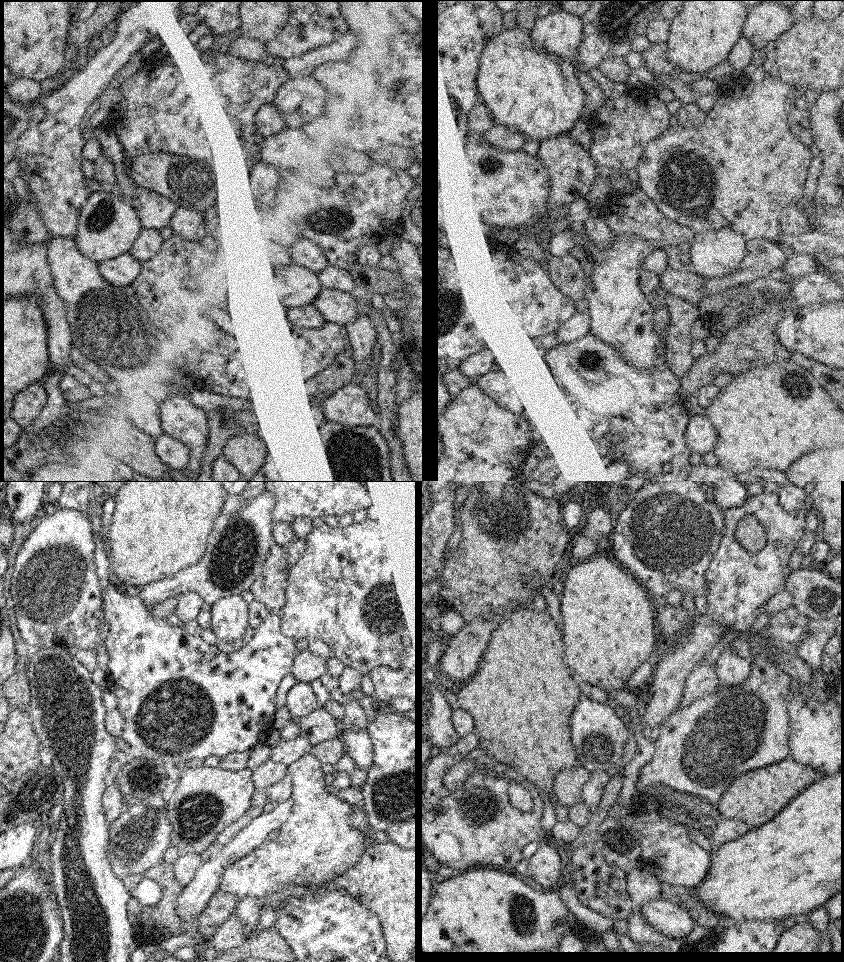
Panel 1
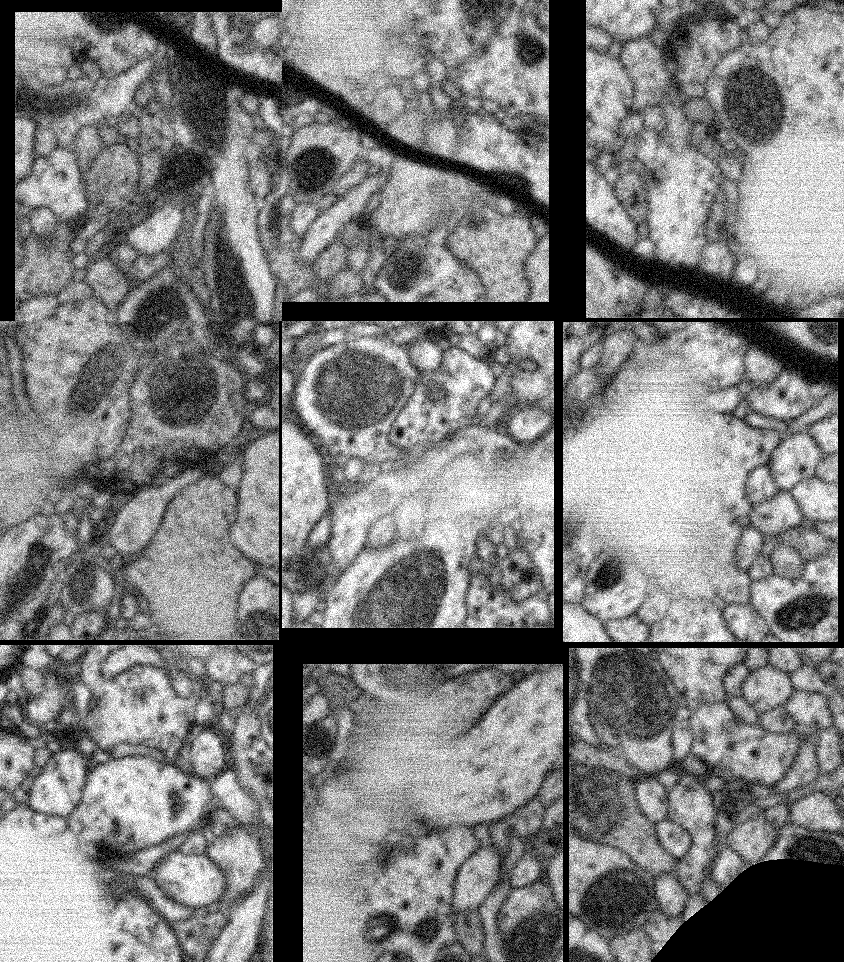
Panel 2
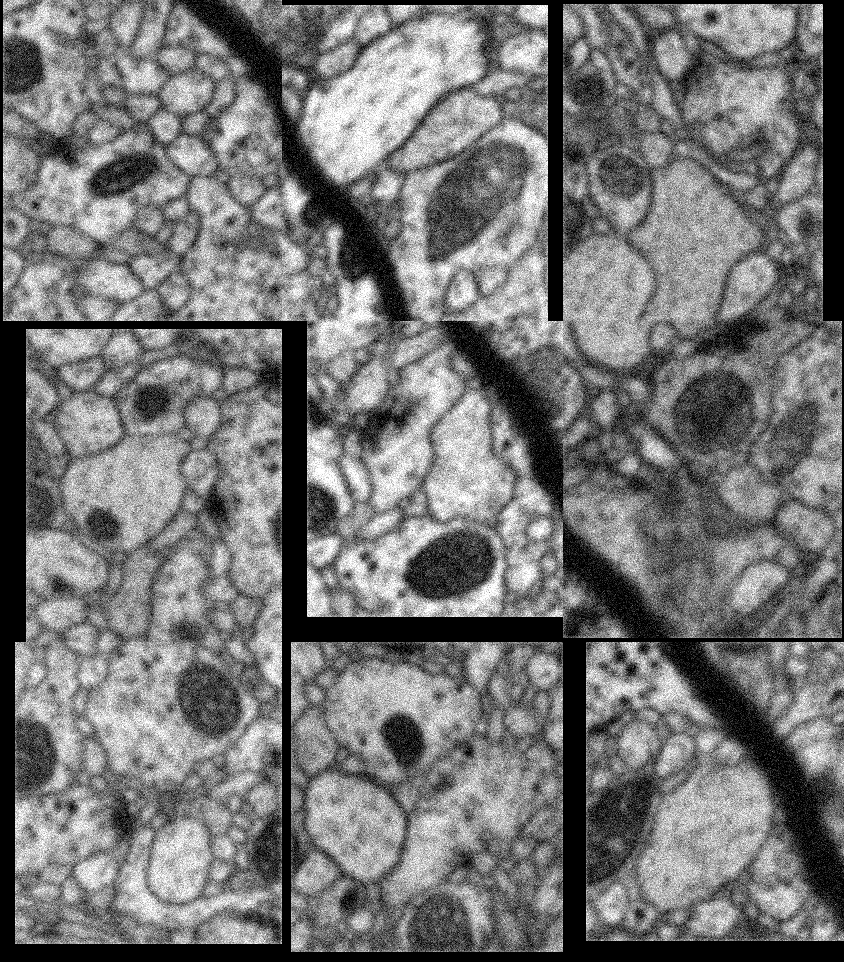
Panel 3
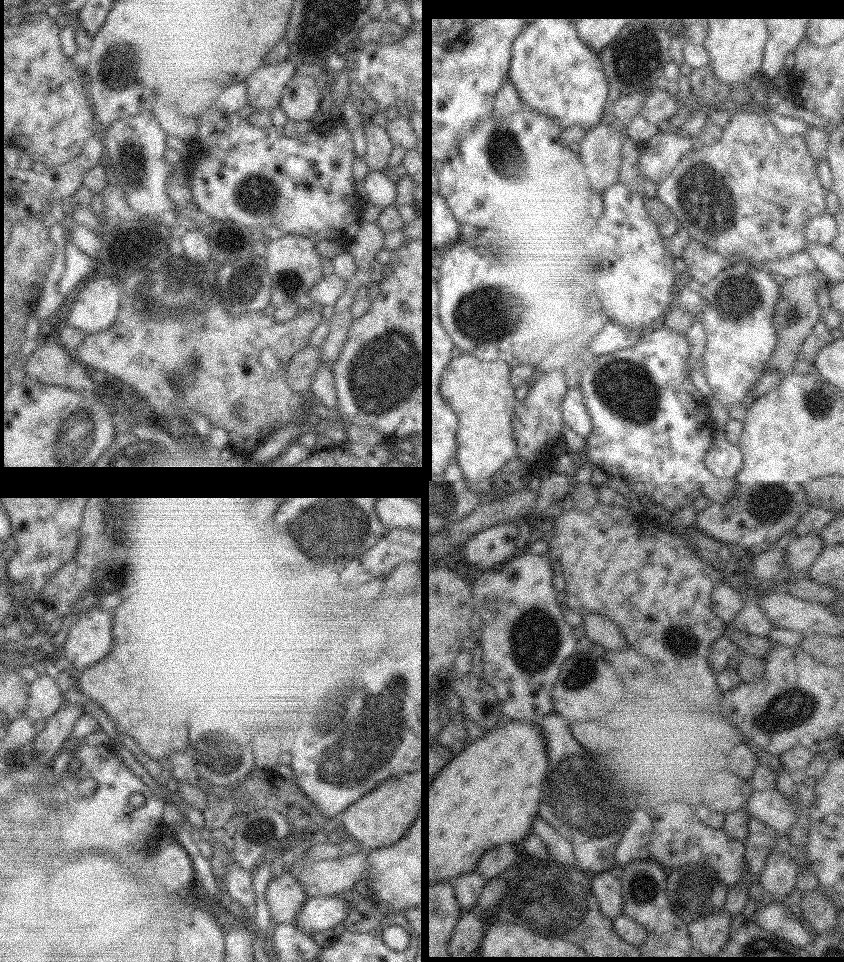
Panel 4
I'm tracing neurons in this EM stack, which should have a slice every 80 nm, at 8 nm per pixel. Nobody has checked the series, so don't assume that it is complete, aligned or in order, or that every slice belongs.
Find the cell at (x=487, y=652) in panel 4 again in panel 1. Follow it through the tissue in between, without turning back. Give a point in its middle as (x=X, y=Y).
(x=51, y=152)

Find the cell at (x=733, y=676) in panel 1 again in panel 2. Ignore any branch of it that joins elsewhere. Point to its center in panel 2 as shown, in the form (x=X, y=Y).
(x=410, y=517)

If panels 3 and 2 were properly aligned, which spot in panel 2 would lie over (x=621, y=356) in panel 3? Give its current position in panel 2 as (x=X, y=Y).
(x=271, y=446)

